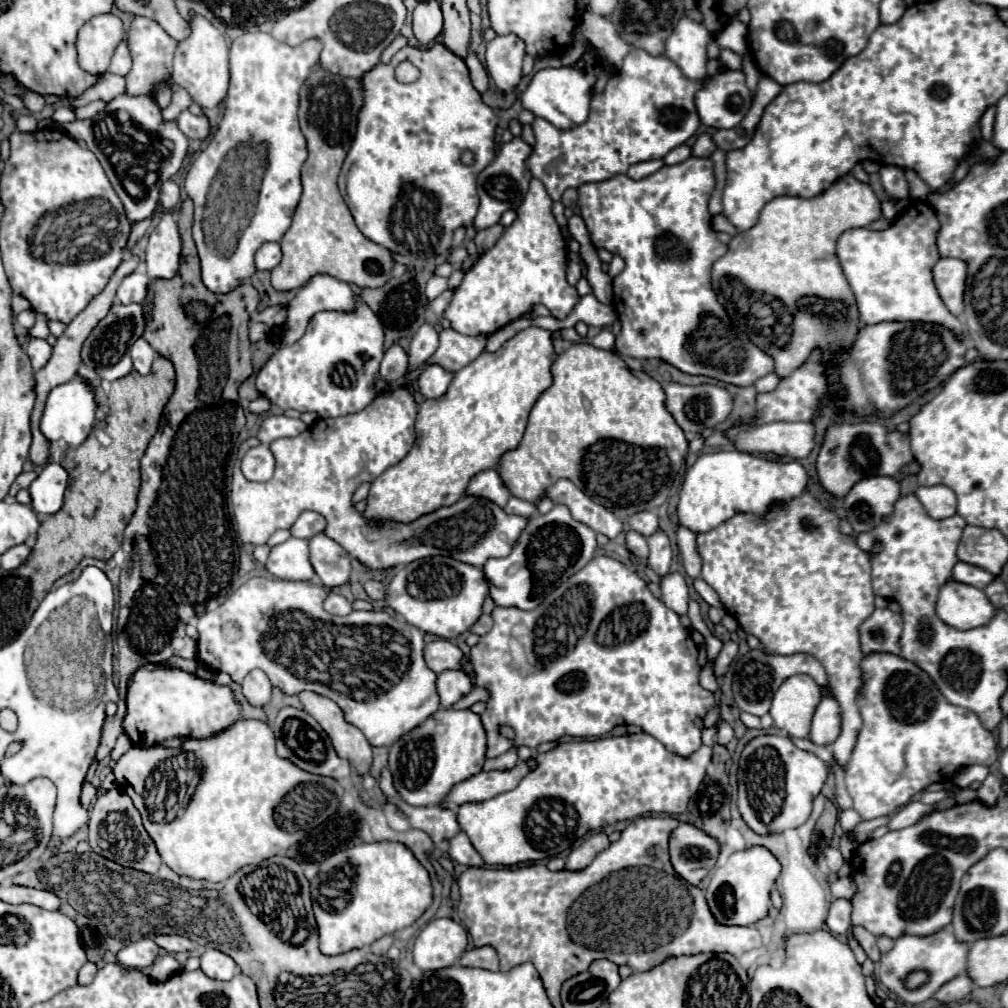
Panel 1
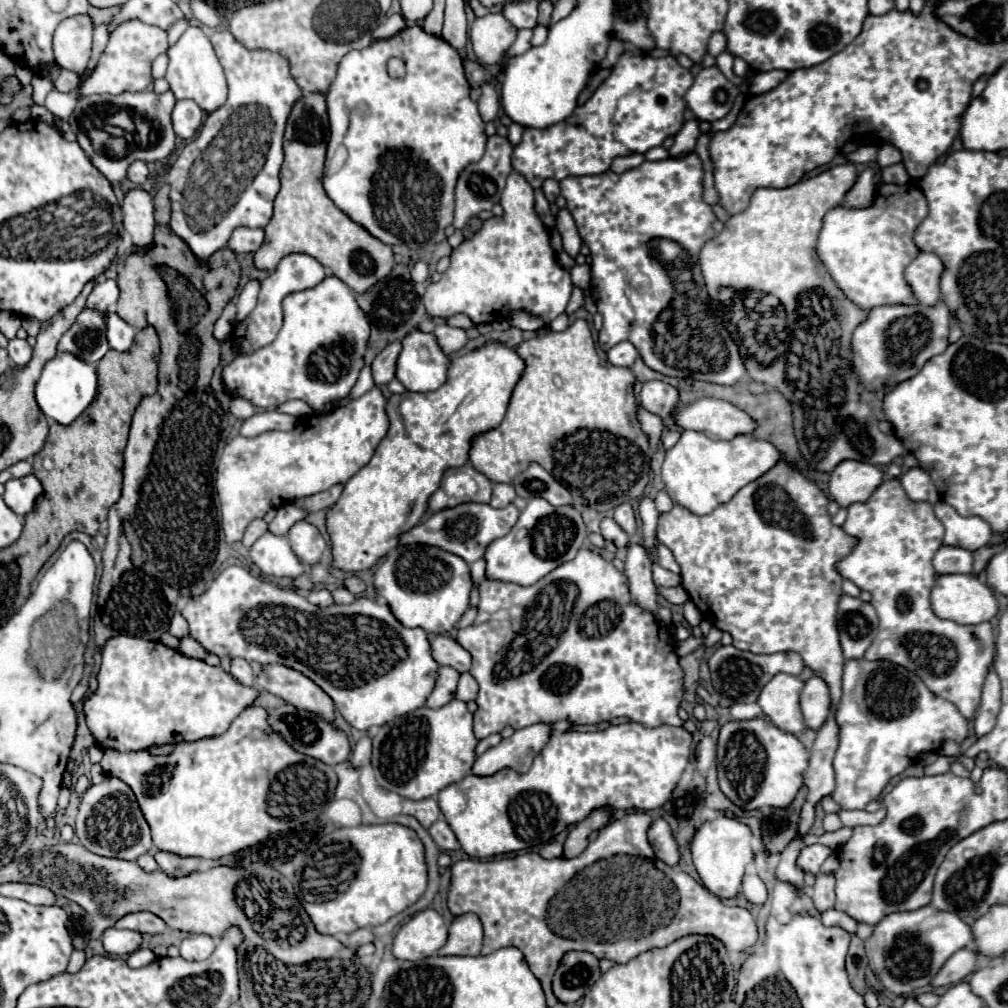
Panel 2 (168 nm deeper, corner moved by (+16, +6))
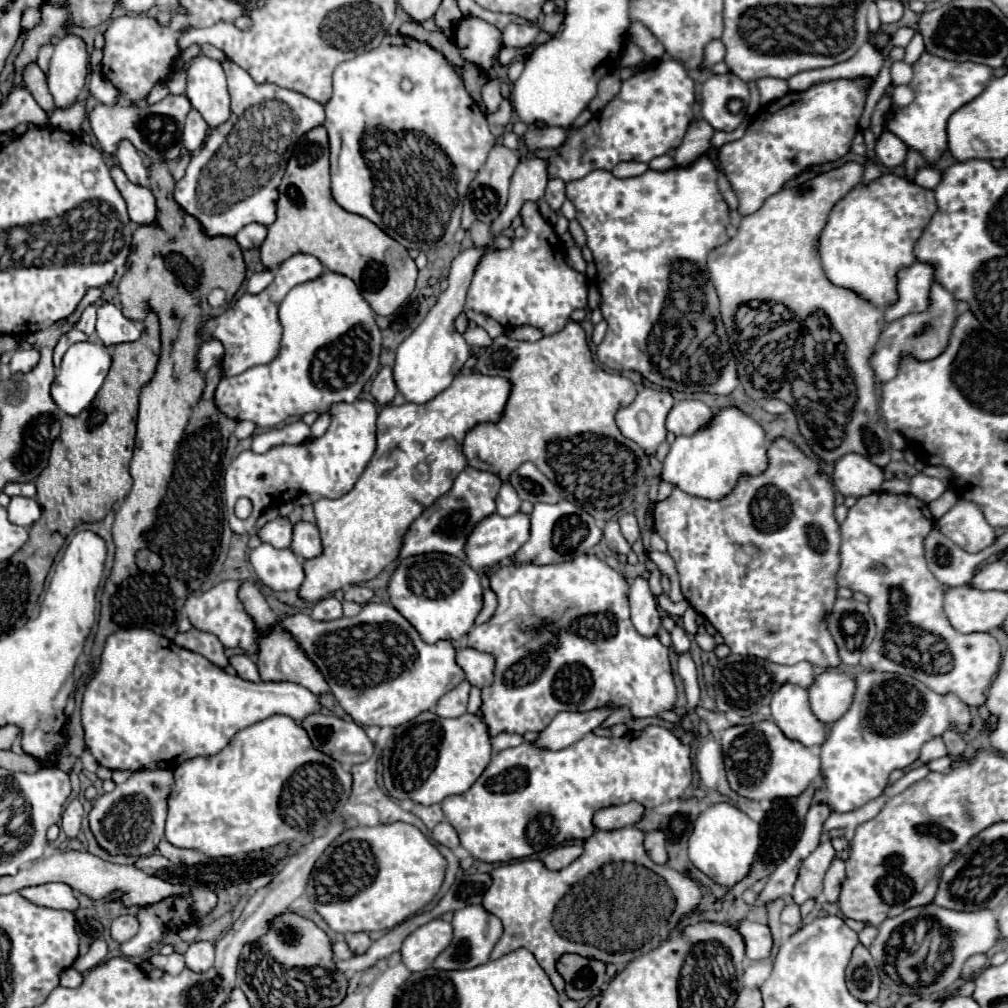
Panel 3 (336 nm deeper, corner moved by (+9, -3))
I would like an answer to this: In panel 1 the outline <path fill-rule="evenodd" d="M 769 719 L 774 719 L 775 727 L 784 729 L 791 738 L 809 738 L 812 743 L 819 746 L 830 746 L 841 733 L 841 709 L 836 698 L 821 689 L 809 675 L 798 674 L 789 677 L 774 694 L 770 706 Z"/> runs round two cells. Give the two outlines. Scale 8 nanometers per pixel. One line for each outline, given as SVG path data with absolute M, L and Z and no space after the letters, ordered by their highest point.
M793 675L774 694L768 717L791 738L809 738L811 721L824 692L809 675Z
M824 692L811 721L809 739L819 746L830 746L841 733L841 709L836 698Z

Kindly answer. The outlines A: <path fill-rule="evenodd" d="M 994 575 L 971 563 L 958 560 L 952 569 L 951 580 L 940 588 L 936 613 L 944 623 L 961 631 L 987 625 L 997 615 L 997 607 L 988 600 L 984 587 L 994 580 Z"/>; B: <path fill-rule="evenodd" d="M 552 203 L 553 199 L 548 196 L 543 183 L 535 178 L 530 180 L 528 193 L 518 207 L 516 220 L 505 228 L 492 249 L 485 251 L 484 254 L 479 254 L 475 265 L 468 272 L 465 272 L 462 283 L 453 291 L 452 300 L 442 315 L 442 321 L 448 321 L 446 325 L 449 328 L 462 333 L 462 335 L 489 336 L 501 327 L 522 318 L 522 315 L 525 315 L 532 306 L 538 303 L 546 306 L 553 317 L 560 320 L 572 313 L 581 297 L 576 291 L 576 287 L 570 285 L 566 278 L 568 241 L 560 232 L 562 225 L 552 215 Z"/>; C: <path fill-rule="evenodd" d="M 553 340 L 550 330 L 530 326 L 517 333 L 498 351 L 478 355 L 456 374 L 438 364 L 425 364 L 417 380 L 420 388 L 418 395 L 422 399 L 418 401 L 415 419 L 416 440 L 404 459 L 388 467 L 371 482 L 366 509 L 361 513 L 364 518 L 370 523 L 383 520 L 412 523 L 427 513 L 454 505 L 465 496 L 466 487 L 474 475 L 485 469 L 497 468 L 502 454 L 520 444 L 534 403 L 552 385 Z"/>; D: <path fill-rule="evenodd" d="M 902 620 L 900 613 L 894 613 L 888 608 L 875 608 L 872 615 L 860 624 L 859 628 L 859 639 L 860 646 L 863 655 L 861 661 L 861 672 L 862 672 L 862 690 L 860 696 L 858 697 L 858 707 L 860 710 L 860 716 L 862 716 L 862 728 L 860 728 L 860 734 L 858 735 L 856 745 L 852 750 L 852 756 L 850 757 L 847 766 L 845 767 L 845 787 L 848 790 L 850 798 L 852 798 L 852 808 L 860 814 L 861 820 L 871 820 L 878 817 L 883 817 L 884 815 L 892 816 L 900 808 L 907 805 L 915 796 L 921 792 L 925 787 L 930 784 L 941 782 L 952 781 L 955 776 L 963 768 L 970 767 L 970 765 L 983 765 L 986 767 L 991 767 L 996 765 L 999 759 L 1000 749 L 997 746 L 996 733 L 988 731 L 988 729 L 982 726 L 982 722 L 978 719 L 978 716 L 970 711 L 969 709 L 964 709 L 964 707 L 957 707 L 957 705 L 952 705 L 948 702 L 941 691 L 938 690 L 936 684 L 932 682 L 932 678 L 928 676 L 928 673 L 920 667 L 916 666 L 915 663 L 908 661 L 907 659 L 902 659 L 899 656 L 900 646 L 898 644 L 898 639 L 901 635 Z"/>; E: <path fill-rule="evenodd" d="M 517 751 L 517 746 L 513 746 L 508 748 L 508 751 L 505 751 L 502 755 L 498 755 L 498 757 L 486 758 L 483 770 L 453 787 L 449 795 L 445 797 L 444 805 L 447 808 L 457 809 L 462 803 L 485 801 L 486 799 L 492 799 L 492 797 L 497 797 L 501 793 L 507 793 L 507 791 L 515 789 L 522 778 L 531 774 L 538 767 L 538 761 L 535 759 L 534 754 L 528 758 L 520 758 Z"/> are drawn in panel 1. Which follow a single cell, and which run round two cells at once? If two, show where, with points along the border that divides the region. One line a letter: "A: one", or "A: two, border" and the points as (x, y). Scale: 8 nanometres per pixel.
A: two, border (951, 580), (972, 584), (982, 590)
B: one
C: two, border (454, 374), (447, 390), (443, 394), (436, 398), (422, 398)
D: two, border (864, 655), (871, 653), (898, 655)
E: two, border (521, 758), (505, 769), (482, 770)

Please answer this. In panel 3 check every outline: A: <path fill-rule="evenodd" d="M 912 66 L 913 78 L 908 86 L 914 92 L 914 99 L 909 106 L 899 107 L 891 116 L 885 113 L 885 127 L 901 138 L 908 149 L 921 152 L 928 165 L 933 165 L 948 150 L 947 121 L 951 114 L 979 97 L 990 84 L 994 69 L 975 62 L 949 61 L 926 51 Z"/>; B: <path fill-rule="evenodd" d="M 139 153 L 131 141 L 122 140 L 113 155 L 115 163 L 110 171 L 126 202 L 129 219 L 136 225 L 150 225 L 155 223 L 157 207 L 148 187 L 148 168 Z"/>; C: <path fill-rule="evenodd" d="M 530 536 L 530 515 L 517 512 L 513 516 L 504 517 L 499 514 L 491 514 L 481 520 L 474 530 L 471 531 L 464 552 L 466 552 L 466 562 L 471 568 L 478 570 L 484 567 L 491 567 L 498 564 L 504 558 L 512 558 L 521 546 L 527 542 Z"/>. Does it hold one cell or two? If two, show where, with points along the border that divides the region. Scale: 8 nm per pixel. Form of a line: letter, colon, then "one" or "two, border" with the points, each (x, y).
A: one
B: two, border (115, 162), (128, 179), (147, 187)
C: one

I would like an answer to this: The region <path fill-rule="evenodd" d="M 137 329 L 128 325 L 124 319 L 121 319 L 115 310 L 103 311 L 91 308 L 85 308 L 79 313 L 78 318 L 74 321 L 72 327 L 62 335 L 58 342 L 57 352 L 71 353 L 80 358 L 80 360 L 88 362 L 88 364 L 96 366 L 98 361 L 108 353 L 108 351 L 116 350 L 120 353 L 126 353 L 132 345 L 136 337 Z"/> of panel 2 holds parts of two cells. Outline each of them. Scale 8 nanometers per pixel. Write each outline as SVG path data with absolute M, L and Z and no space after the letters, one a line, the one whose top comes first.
M85 308L79 313L72 327L62 335L58 342L57 352L71 353L96 366L98 361L111 351L106 338L107 310Z
M114 309L107 312L106 320L106 338L111 350L116 350L120 353L128 352L134 345L137 329L134 329L124 319L121 319Z

